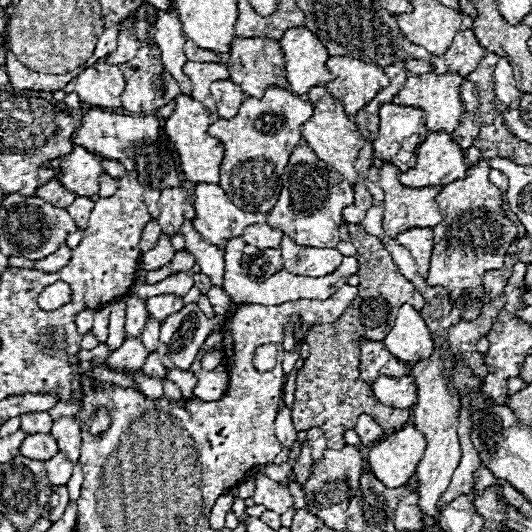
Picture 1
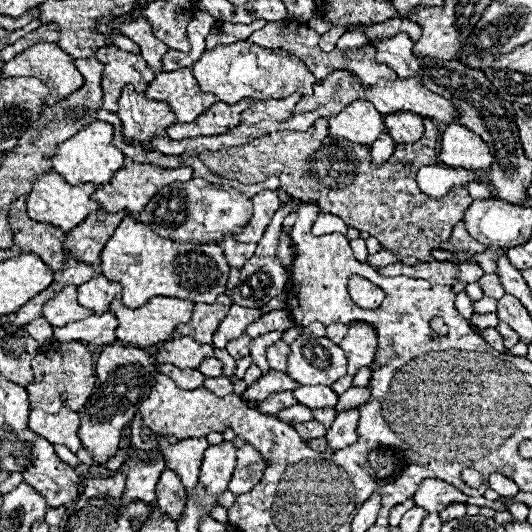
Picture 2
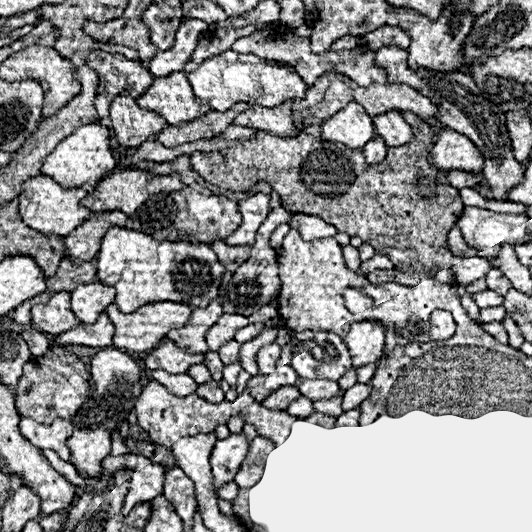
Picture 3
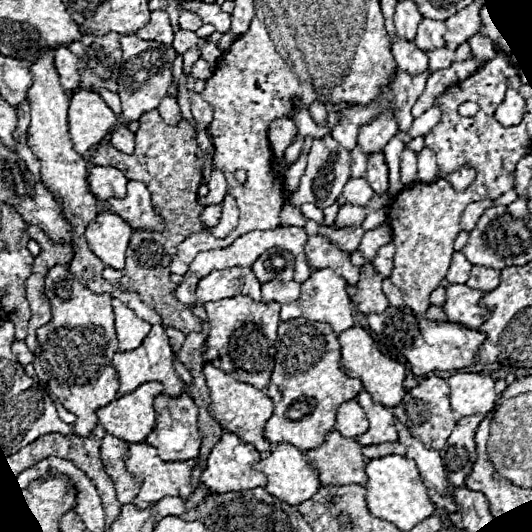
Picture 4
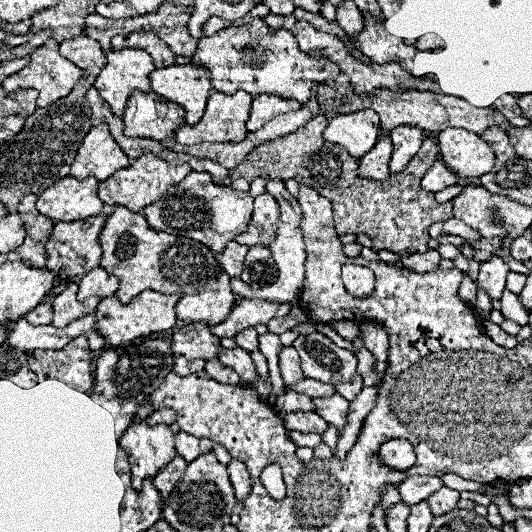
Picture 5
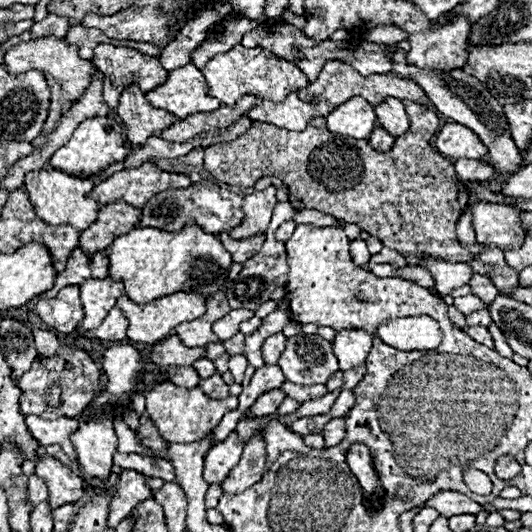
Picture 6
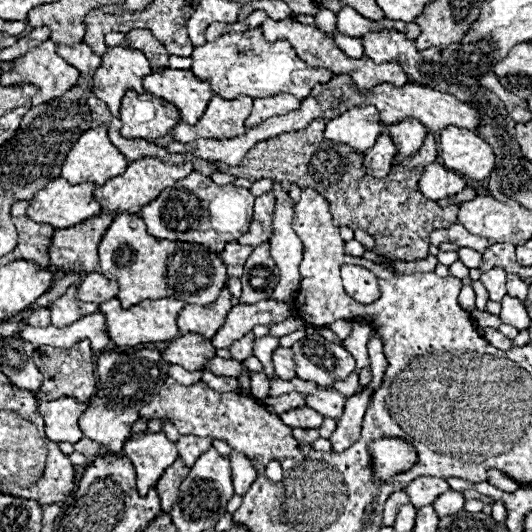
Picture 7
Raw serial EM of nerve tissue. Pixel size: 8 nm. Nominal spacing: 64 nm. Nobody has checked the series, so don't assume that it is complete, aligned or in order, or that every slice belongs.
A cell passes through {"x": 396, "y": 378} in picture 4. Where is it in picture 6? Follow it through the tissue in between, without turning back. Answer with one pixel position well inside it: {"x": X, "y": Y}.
{"x": 152, "y": 323}

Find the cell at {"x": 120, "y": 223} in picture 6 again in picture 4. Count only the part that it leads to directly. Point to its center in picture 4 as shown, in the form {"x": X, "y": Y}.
{"x": 340, "y": 460}

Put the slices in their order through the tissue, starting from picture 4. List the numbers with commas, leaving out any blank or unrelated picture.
4, 1, 5, 7, 2, 3, 6

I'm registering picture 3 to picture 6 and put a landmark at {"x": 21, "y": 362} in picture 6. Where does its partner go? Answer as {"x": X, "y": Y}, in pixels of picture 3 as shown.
{"x": 12, "y": 366}

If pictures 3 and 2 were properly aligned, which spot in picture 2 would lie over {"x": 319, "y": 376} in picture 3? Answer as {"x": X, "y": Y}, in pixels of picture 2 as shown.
{"x": 311, "y": 381}

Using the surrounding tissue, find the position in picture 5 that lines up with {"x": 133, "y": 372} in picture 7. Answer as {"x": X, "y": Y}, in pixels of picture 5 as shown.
{"x": 131, "y": 367}

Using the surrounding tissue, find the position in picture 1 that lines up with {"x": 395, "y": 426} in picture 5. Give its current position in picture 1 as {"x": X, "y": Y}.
{"x": 123, "y": 413}

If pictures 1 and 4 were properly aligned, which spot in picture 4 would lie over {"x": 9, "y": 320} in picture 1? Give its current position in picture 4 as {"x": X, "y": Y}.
{"x": 497, "y": 143}

